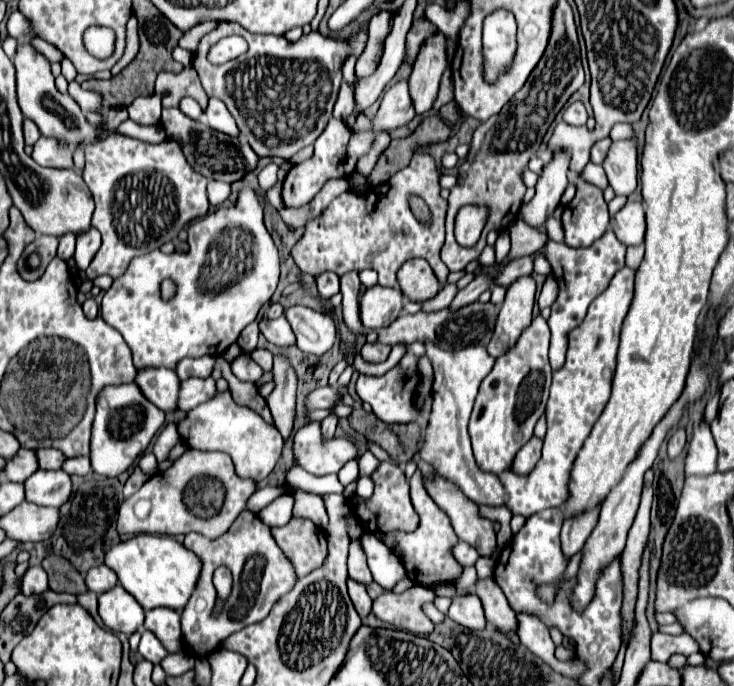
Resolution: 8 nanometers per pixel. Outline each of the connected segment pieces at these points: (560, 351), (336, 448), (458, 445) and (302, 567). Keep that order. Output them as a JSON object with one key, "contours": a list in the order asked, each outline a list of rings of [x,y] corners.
{"contours":[[[[608,228],[606,234],[588,248],[576,250],[576,248],[568,248],[566,244],[558,244],[554,240],[548,240],[548,244],[544,244],[544,248],[536,254],[544,256],[550,262],[554,278],[560,280],[558,298],[551,306],[551,314],[548,318],[548,326],[552,330],[550,364],[554,370],[558,370],[564,364],[564,356],[566,356],[566,348],[568,348],[568,334],[584,320],[588,306],[592,304],[592,300],[596,296],[600,296],[600,292],[604,292],[608,288],[616,270],[624,266],[626,246],[620,244],[616,240],[614,232]]],[[[310,422],[294,434],[294,460],[306,472],[324,476],[338,472],[348,460],[358,458],[358,446],[348,436],[324,438],[320,422]]],[[[434,344],[426,346],[428,346],[428,358],[434,364],[434,390],[432,390],[434,404],[420,456],[428,464],[432,464],[442,476],[456,482],[472,502],[484,506],[504,506],[506,500],[504,484],[500,484],[498,476],[478,470],[468,436],[468,418],[478,394],[478,386],[482,378],[488,376],[488,372],[494,368],[496,358],[492,358],[484,346],[468,346],[464,350],[454,350],[454,352],[444,352]]],[[[292,518],[286,526],[272,528],[272,536],[292,564],[296,564],[294,568],[298,576],[306,576],[320,568],[320,564],[324,564],[324,556],[328,556],[326,536],[312,520]]]]}

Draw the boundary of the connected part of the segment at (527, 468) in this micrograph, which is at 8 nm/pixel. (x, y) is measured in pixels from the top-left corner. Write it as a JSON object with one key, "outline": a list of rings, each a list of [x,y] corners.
{"outline":[[[532,436],[532,440],[516,454],[512,472],[516,472],[518,476],[528,476],[528,472],[532,472],[532,466],[536,466],[540,460],[540,452],[542,452],[542,440]]]}

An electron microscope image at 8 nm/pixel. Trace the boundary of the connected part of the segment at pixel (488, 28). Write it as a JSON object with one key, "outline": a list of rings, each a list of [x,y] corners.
{"outline":[[[496,10],[484,20],[484,72],[488,82],[496,82],[516,56],[516,20],[512,12]]]}

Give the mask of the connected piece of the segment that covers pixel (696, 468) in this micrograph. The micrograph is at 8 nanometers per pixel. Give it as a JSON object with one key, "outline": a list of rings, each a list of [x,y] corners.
{"outline":[[[702,422],[690,442],[686,456],[686,474],[712,474],[716,472],[716,444],[710,434],[710,428]]]}

